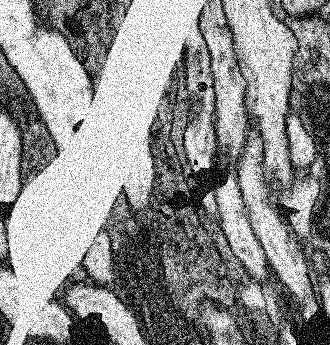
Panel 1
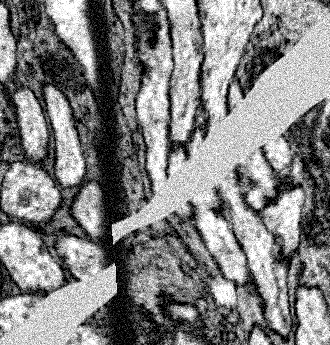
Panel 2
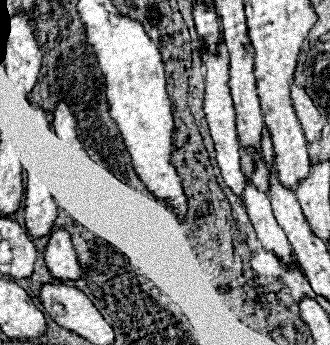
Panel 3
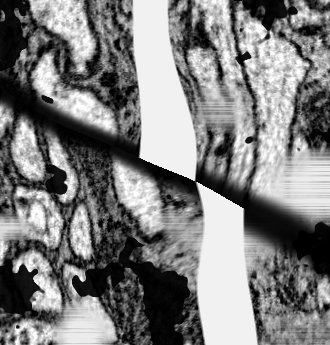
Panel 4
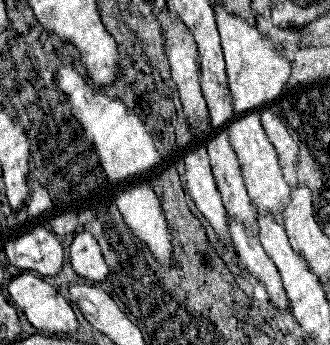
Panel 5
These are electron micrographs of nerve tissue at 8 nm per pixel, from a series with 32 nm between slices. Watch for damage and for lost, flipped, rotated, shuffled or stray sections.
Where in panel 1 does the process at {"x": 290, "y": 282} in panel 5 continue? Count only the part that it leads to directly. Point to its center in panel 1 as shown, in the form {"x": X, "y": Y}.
{"x": 282, "y": 249}

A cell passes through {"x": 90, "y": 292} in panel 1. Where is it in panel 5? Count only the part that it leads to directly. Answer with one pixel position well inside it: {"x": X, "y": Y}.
{"x": 99, "y": 311}

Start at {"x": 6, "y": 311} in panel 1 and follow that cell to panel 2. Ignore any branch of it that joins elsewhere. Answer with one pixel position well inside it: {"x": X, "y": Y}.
{"x": 18, "y": 247}

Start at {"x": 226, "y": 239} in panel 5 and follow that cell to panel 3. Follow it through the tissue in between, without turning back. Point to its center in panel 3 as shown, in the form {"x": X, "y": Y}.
{"x": 220, "y": 114}

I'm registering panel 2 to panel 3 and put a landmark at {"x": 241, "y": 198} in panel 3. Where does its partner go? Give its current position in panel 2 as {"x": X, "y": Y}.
{"x": 194, "y": 228}

